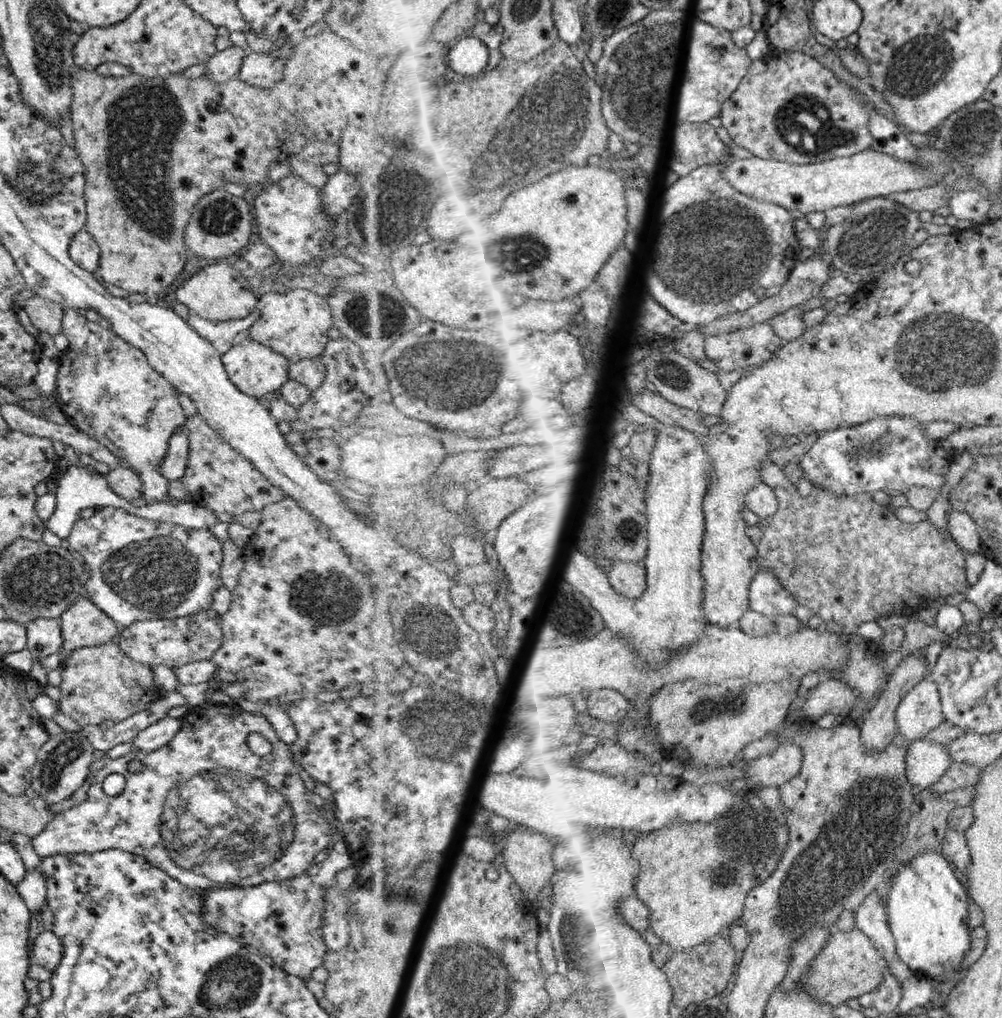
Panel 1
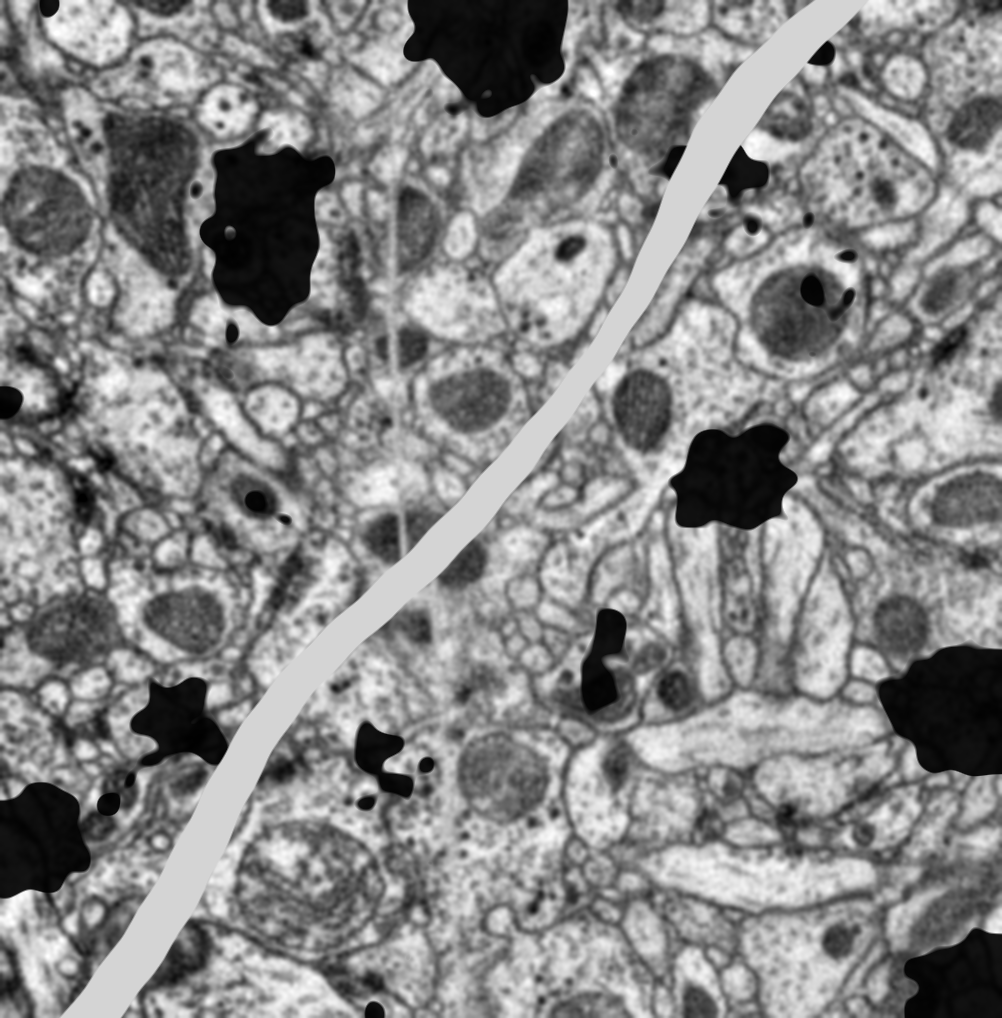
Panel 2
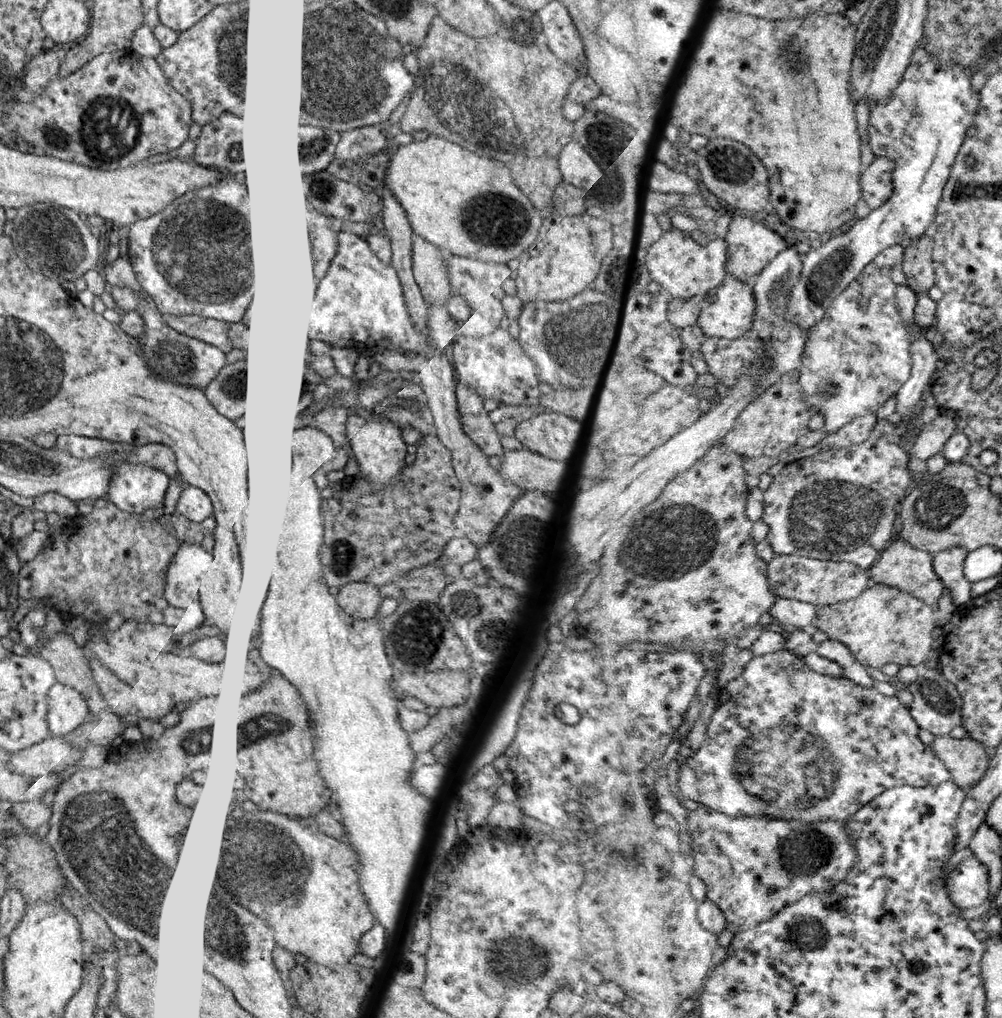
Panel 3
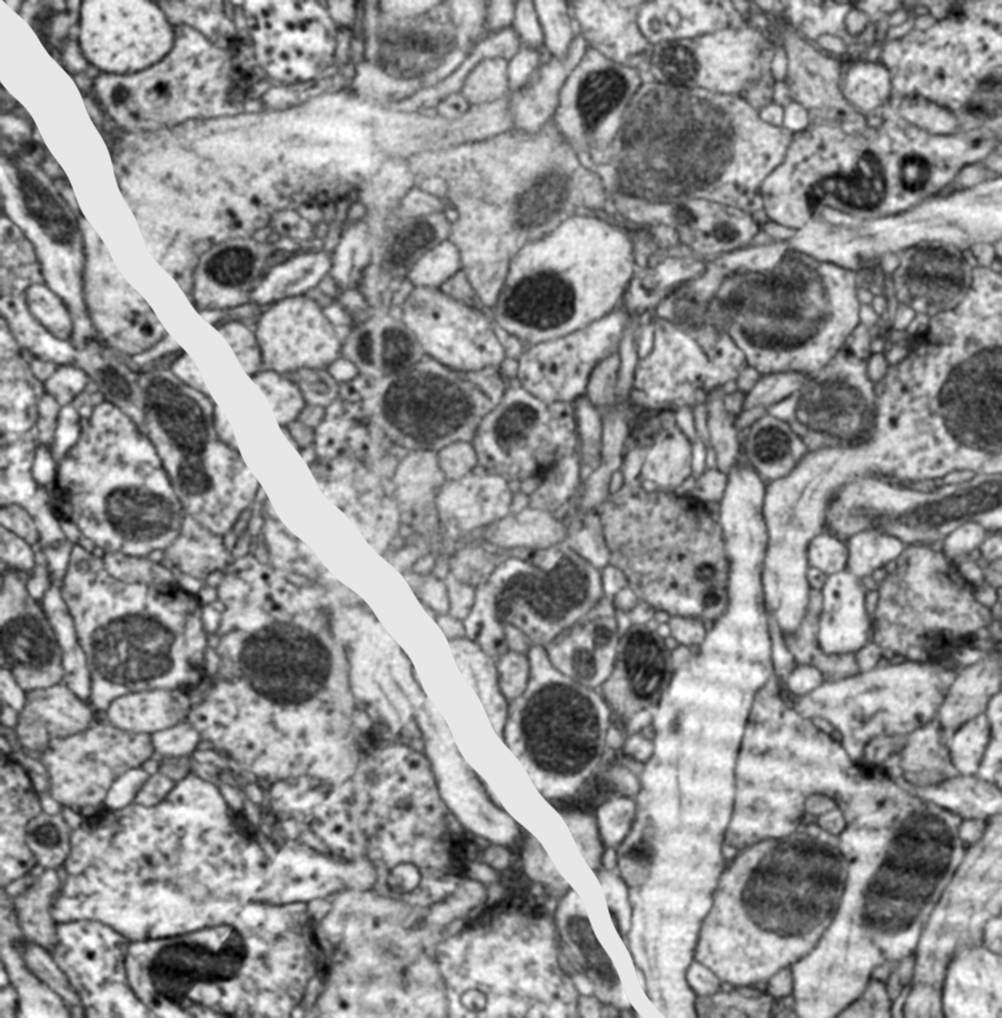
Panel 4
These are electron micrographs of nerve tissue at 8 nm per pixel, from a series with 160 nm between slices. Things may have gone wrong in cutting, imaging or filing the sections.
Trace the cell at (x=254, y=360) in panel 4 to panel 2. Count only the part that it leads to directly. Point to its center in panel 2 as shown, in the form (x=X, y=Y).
(x=225, y=313)

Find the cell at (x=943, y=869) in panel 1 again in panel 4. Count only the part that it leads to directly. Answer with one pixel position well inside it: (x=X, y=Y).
(x=982, y=999)

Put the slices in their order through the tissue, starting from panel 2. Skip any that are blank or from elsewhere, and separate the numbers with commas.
2, 1, 3, 4

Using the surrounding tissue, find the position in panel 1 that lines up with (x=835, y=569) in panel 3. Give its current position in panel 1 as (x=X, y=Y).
(x=157, y=629)

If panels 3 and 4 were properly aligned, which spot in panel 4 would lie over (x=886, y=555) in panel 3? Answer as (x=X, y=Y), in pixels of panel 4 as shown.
(x=74, y=690)

